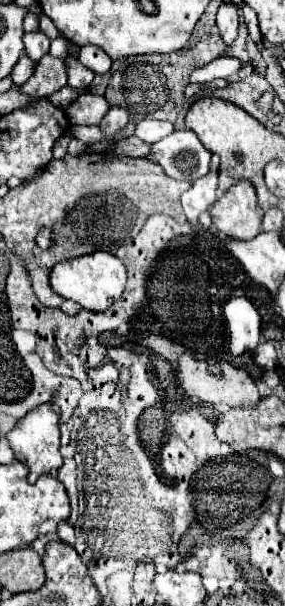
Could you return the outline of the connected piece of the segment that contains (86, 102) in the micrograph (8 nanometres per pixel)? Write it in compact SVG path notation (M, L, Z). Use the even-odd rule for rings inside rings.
M88 91L88 93L82 93L66 109L66 117L72 125L98 125L108 109L110 105L102 95L94 95Z

